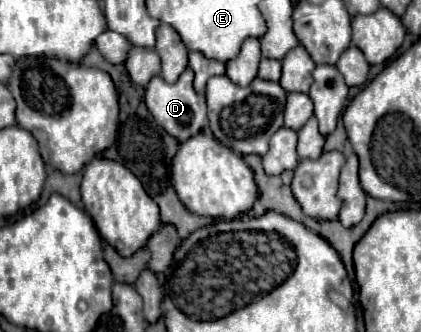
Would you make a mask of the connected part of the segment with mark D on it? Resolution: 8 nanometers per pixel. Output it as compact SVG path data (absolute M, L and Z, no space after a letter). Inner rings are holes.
M186 69L180 75L180 79L172 85L168 85L160 75L156 75L150 79L150 83L146 87L146 95L144 95L144 103L150 109L150 115L154 117L154 121L158 121L158 125L162 129L166 129L166 133L176 137L180 143L190 139L194 133L200 133L202 129L208 127L206 99L204 99L204 95L194 91L192 81L194 81L194 73L190 69Z

